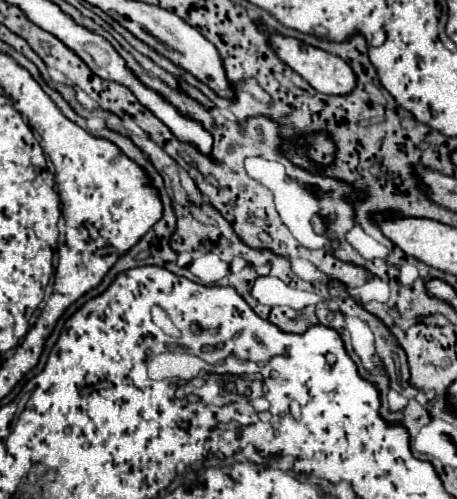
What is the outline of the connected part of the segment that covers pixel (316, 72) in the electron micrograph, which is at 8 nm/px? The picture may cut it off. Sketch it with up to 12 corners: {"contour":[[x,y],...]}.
{"contour":[[280,34],[278,58],[322,94],[346,96],[356,74],[338,56]]}

